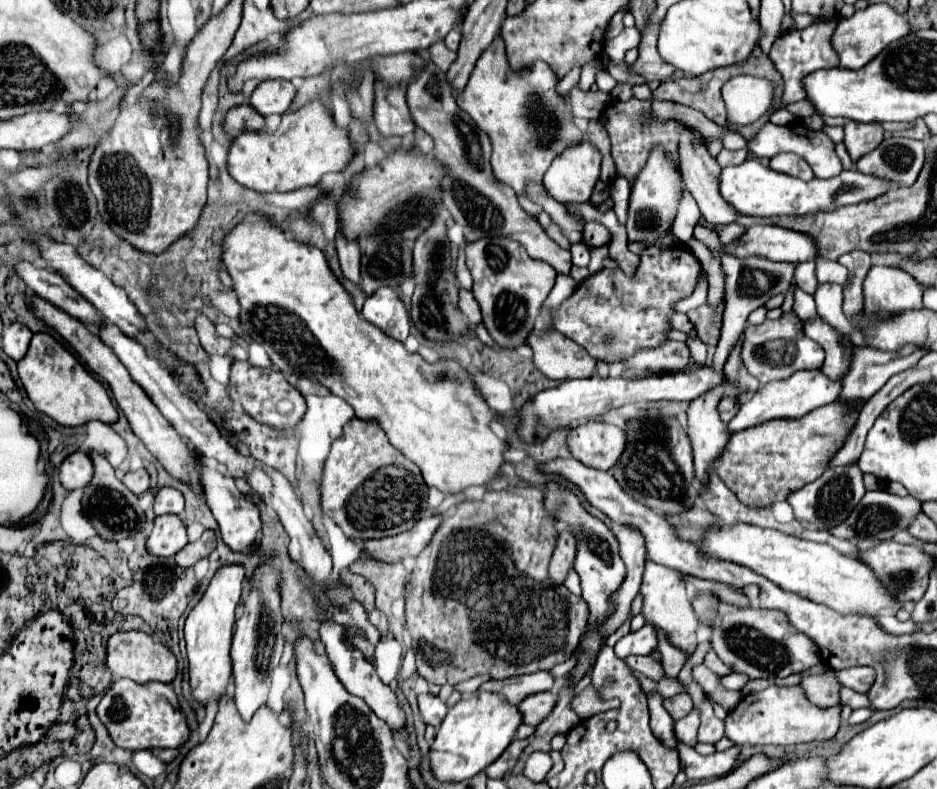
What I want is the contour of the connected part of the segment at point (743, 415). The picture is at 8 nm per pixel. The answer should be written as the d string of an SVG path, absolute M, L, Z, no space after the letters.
M819 369L815 371L799 371L795 375L791 375L787 381L775 381L769 385L763 385L753 399L749 399L747 403L743 403L737 411L737 415L727 423L727 433L737 433L761 423L767 423L771 419L799 419L803 415L807 415L809 411L829 405L837 399L841 389L841 381L827 381L827 377L823 377L823 373L819 373Z

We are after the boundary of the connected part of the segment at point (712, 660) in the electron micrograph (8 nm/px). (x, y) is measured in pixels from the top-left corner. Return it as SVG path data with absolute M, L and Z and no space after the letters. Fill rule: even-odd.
M711 651L711 653L705 655L705 665L707 665L711 671L717 671L717 673L721 673L721 675L729 675L729 673L733 671L731 665L723 665L723 661L717 657L715 651Z

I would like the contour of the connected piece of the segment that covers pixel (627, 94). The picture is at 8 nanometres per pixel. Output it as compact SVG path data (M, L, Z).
M617 83L617 87L611 92L613 99L628 101L633 97L633 85L631 83Z

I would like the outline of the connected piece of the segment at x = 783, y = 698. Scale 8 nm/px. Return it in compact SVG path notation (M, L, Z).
M769 685L765 691L745 695L741 703L727 715L725 735L735 745L799 745L811 741L833 739L841 725L841 703L819 709L813 705L805 691L795 687Z

